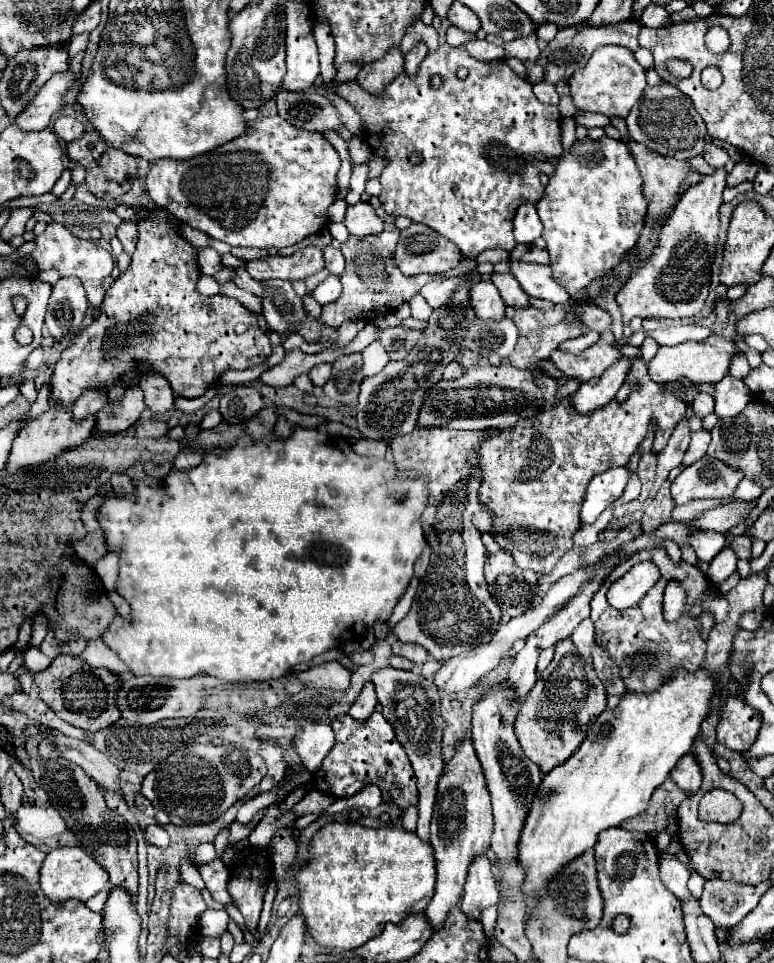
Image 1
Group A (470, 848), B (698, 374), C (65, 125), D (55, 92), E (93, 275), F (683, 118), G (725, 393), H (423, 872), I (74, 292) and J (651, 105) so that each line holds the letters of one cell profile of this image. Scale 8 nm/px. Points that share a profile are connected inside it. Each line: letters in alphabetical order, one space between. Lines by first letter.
A
B
C
D
E
F J
G
H
I

